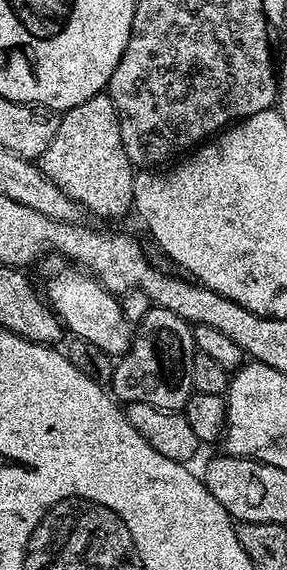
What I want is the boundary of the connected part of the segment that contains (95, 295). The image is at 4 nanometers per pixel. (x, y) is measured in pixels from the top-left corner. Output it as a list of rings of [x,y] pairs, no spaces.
[[[71,264],[64,267],[47,282],[45,298],[51,309],[74,337],[89,340],[89,344],[97,344],[97,348],[112,356],[122,356],[131,347],[133,326],[125,320],[119,307],[119,298],[82,269]]]

